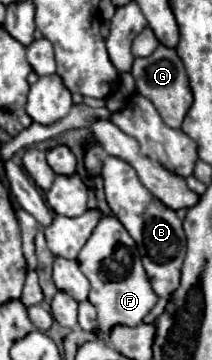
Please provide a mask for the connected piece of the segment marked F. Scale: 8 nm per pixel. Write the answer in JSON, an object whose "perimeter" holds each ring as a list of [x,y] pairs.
{"perimeter":[[[102,217],[100,225],[92,231],[92,237],[78,255],[78,265],[90,281],[88,299],[96,305],[100,329],[108,331],[112,325],[138,325],[156,305],[158,297],[150,287],[144,273],[136,241],[130,237],[126,227],[116,217]]]}

